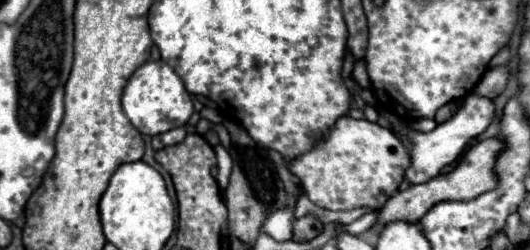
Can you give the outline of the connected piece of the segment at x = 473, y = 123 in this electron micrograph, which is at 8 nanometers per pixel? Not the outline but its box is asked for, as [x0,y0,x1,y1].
[385,94,495,184]

